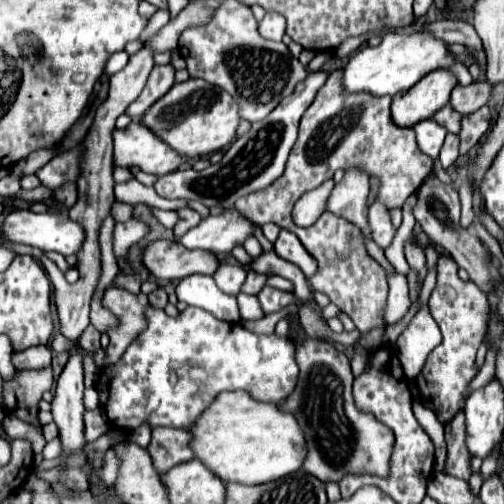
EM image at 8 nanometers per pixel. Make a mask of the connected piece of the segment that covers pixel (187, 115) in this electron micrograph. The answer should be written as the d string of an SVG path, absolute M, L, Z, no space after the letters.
M190 78L182 84L174 84L162 100L154 102L150 110L142 116L142 122L166 144L172 144L176 152L184 152L184 156L204 156L218 152L232 144L236 138L236 130L240 124L238 102L222 88L206 84L206 80Z

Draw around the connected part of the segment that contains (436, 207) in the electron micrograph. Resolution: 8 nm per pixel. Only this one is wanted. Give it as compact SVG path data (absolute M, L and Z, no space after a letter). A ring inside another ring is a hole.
M430 176L422 182L422 186L416 190L416 204L412 208L414 212L414 218L416 222L422 226L422 230L438 244L442 246L452 258L454 262L464 268L468 274L470 274L470 280L478 286L486 284L486 280L490 276L500 276L498 272L498 262L494 264L486 264L486 248L482 246L482 242L468 234L468 230L462 230L460 228L460 196L458 192L450 186L450 184L444 184L440 182L436 176Z

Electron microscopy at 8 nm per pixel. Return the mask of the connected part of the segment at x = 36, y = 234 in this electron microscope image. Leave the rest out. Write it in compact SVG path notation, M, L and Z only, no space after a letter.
M12 210L2 226L2 234L4 238L8 238L10 242L18 242L18 244L28 244L28 246L36 246L44 252L54 250L60 252L62 256L74 256L82 250L82 244L86 240L86 232L84 226L74 222L66 210L48 210L42 214L34 214L30 210Z

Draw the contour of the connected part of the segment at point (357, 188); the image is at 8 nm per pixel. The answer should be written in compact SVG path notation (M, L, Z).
M350 168L346 170L340 184L330 194L328 210L336 216L342 216L356 224L362 234L370 240L370 224L368 224L368 182L370 176L362 168Z

